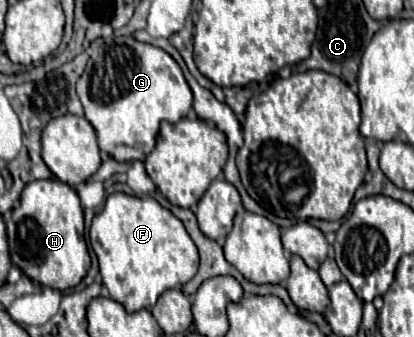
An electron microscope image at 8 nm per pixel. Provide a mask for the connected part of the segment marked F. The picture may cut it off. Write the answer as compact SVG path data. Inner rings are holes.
M109 195L103 211L91 223L89 239L99 259L103 285L109 289L111 299L121 303L127 313L153 307L163 291L185 285L199 267L197 247L183 223L151 197Z

